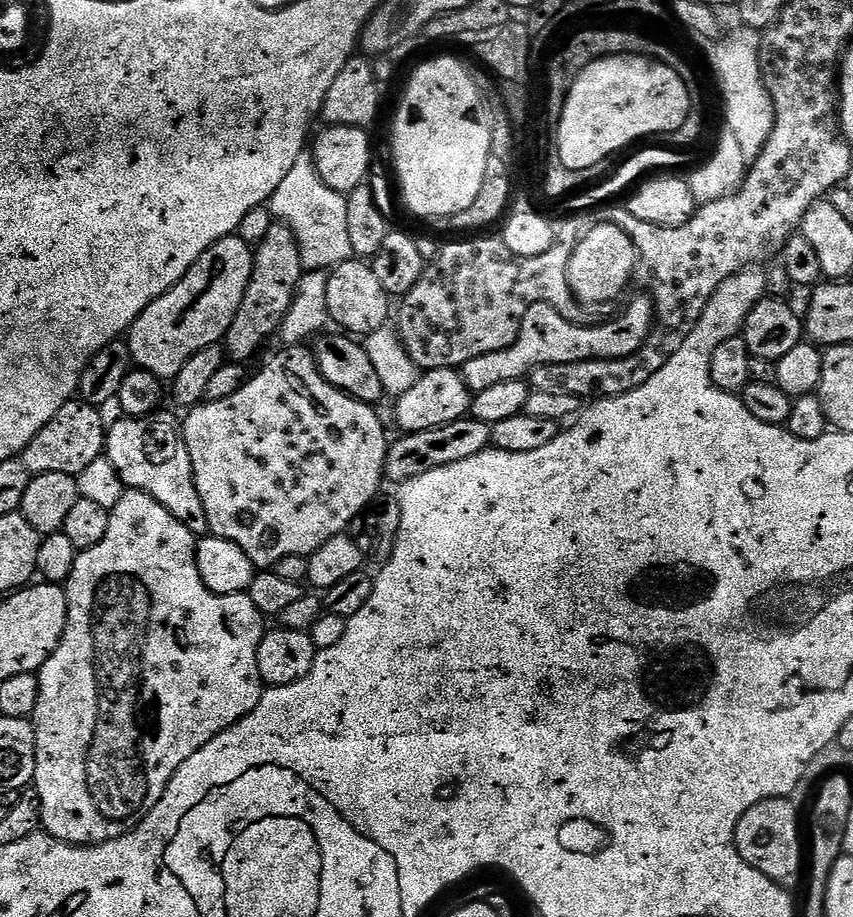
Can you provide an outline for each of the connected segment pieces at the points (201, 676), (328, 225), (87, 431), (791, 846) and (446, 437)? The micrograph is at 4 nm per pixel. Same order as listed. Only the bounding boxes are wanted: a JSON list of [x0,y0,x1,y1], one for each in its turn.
[[30,490,266,846],[270,154,353,270],[22,398,106,476],[735,798,802,886],[384,418,492,482]]

